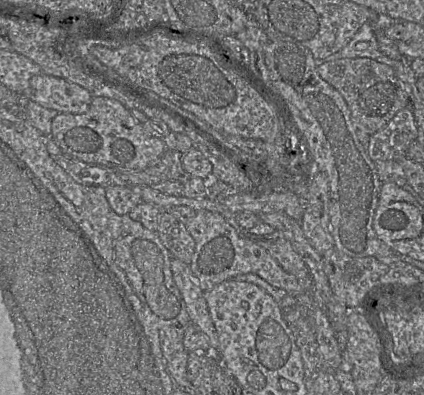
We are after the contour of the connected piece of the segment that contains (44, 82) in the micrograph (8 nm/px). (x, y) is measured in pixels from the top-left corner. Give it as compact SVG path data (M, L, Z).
M43 73L34 76L27 91L20 95L44 108L69 114L86 113L93 99L90 92L78 84Z

